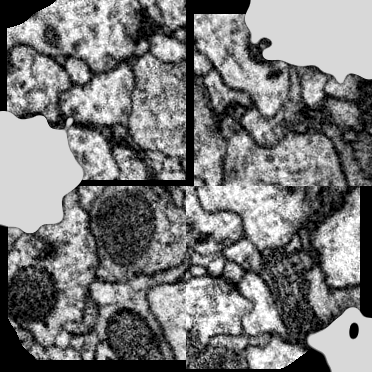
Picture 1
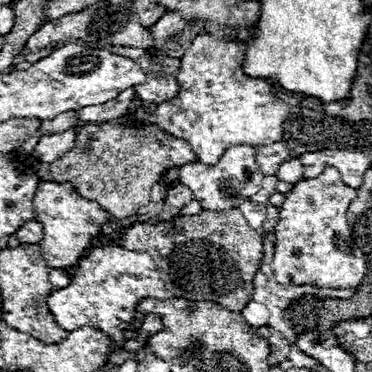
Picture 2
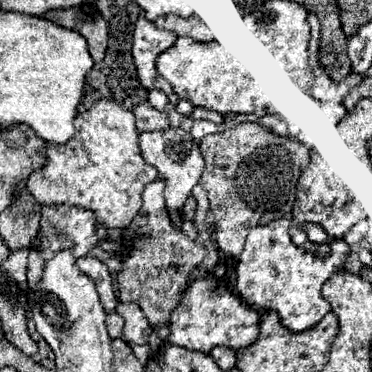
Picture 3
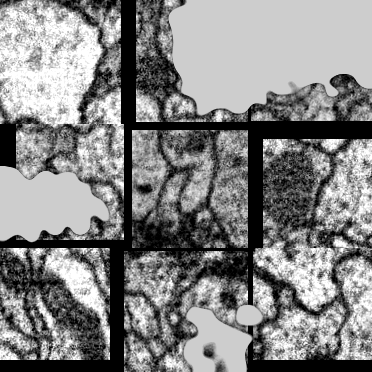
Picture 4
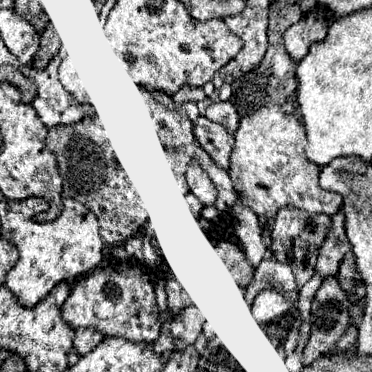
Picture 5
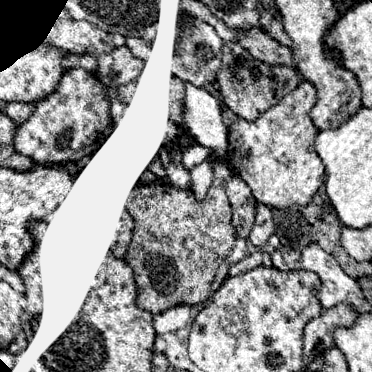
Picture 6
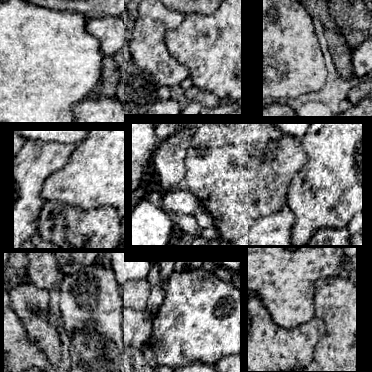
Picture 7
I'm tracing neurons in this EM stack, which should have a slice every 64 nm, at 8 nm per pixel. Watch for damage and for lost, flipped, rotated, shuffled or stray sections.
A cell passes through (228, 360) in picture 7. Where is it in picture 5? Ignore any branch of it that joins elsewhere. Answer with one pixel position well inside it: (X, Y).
(85, 340)

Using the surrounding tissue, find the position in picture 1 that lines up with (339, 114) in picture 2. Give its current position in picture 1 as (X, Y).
(307, 286)

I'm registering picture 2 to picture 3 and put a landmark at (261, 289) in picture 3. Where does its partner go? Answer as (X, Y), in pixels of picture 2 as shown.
(92, 270)

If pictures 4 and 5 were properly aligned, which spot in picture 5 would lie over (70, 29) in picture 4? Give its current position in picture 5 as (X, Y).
(341, 47)

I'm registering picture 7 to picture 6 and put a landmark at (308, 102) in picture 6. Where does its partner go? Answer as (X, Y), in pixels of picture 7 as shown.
(56, 180)

